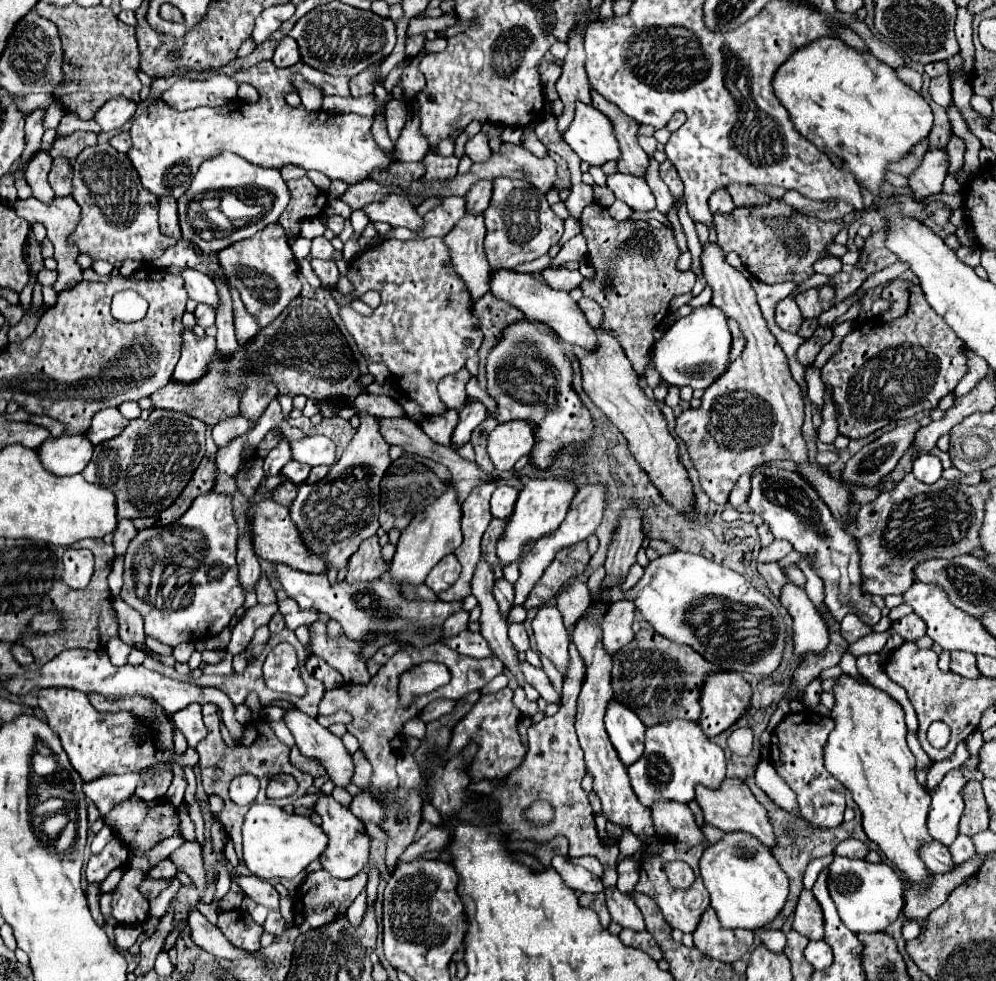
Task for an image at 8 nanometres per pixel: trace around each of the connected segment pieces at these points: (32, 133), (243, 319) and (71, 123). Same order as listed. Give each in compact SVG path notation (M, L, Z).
M38 108L38 110L34 110L34 112L28 114L28 118L26 118L26 150L24 150L24 156L14 164L12 170L22 168L30 160L30 156L34 152L38 152L40 140L42 140L42 134L44 134L44 128L42 128L44 116L46 116L44 108Z
M232 288L232 300L234 300L234 326L236 326L236 336L238 336L238 342L244 344L246 340L254 338L256 332L260 330L258 322L246 312L242 300L240 300L240 294Z
M68 112L68 114L62 118L60 126L58 126L58 134L68 136L68 134L72 134L74 130L90 130L90 128L96 128L96 124L78 118L74 112Z

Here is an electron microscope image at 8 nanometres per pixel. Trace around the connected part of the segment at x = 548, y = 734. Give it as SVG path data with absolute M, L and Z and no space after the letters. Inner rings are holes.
M570 644L570 668L564 678L564 690L562 690L562 708L550 716L540 720L538 724L528 726L528 754L526 754L526 764L518 768L518 772L512 772L508 776L508 786L502 790L496 790L490 794L490 800L496 800L500 804L500 820L502 820L502 830L510 834L510 838L526 838L534 842L548 842L556 834L562 834L570 840L570 856L596 856L604 868L616 866L618 862L618 840L610 838L604 842L598 836L598 828L594 822L594 810L588 802L586 792L582 790L580 782L582 776L586 774L586 764L584 764L584 754L576 738L576 728L574 728L574 704L578 698L578 688L582 684L582 660L578 660L578 652L574 652L574 644ZM538 802L550 802L554 810L554 818L548 824L534 826L526 818L526 810Z

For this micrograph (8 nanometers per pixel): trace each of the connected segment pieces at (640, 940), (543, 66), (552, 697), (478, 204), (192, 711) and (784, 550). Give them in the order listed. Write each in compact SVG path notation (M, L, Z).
M626 928L626 930L620 932L620 940L626 946L632 946L632 948L638 948L638 950L646 952L654 960L660 960L662 958L662 952L660 952L658 944L654 942L654 938L650 936L650 932L634 932L634 930L628 930Z
M543 58L540 62L539 66L540 76L542 76L542 90L544 90L544 98L546 100L556 100L558 98L558 94L556 94L556 88L554 88L554 84L556 84L556 80L558 80L558 76L560 76L560 66L558 64L550 64L546 58Z
M518 660L518 666L520 666L526 682L532 684L546 702L552 704L552 702L558 702L558 700L560 700L560 694L552 688L552 684L550 684L550 680L548 680L548 676L544 674L542 668L536 668L536 666L532 666L532 664L526 662L526 660Z
M478 180L466 194L466 212L480 214L492 200L492 180Z
M190 704L180 712L172 714L176 728L186 736L188 746L196 746L206 736L206 726L202 722L202 712L198 704Z
M776 540L772 542L768 548L762 548L760 550L760 556L758 556L758 564L764 564L764 562L778 562L782 560L786 554L792 552L792 544L786 542L786 540Z

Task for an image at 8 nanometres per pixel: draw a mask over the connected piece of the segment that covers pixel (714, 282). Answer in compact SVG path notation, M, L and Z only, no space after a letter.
M712 242L702 246L702 272L714 292L712 304L726 312L726 316L736 318L746 338L740 358L736 358L726 372L706 388L702 406L698 410L682 410L676 418L676 434L688 448L694 468L700 474L702 490L710 500L724 506L730 490L744 472L766 460L790 458L802 464L802 470L798 472L806 474L806 478L814 484L822 500L830 506L832 516L842 516L842 508L846 508L846 492L842 492L842 482L830 478L822 468L808 462L806 444L800 432L804 424L802 392L790 374L784 350L766 326L754 288L742 272L726 262L724 250Z

